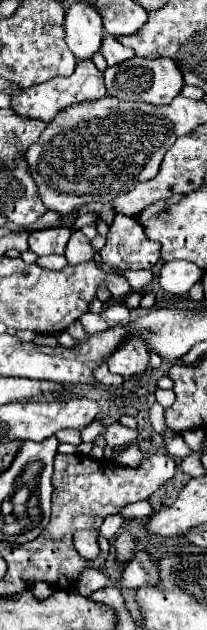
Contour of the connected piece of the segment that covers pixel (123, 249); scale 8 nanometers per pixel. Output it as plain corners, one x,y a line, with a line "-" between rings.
115,215
113,225
107,233
107,243
99,251
105,265
113,269
153,269
153,265
161,259
159,245
147,239
145,229
139,221
129,215

